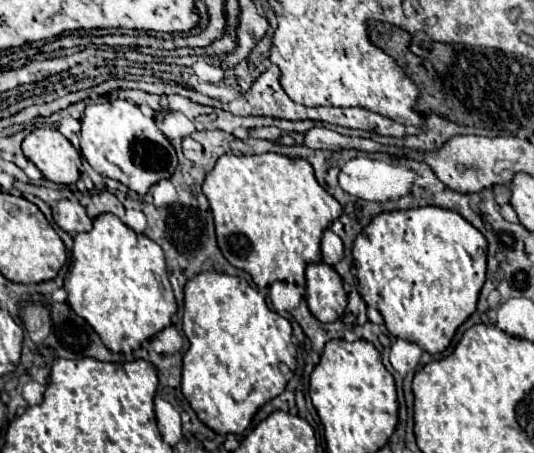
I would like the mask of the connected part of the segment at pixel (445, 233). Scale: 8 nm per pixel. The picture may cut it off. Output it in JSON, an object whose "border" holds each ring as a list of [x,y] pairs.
{"border":[[[420,207],[376,215],[354,241],[354,267],[364,301],[376,301],[386,329],[404,341],[420,345],[432,355],[446,351],[456,329],[476,311],[480,289],[486,281],[486,239],[456,211],[440,207]]]}

